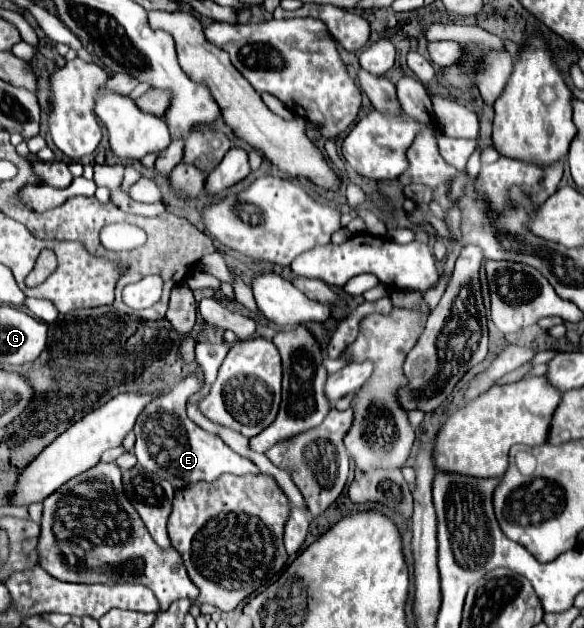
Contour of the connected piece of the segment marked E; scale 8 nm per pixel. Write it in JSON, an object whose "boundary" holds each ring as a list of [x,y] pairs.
{"boundary":[[[192,372],[186,378],[182,378],[168,394],[156,398],[152,404],[144,408],[134,426],[136,458],[140,466],[160,474],[176,490],[196,482],[216,482],[220,474],[236,474],[236,476],[260,474],[258,466],[252,460],[236,454],[216,434],[204,432],[186,416],[186,400],[190,394],[198,390],[200,382],[196,372]]]}

